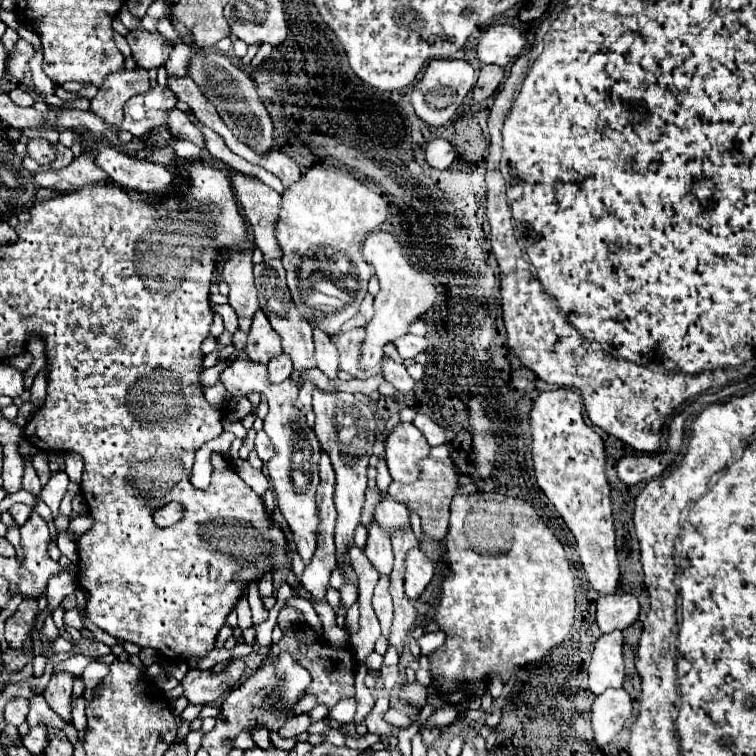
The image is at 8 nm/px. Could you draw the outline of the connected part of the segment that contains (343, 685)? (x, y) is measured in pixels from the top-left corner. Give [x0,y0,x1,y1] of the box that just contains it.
[277,630,357,708]

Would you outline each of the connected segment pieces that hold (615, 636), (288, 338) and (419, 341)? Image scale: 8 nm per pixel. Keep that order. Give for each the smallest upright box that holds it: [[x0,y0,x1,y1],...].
[[589,630,625,694],[255,260,315,386],[395,334,427,358]]

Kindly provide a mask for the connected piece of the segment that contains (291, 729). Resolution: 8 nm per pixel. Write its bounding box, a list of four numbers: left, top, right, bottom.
[279,714,311,738]

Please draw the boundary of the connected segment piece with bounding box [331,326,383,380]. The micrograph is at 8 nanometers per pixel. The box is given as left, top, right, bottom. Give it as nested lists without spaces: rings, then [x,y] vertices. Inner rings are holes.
[[[359,326],[359,328],[351,328],[347,332],[341,332],[341,334],[333,334],[331,340],[335,342],[337,350],[339,350],[339,368],[353,374],[353,378],[359,378],[359,380],[367,380],[367,378],[373,378],[373,376],[383,376],[383,372],[377,368],[377,370],[359,370],[359,362],[361,362],[361,344],[365,340],[365,328]]]

